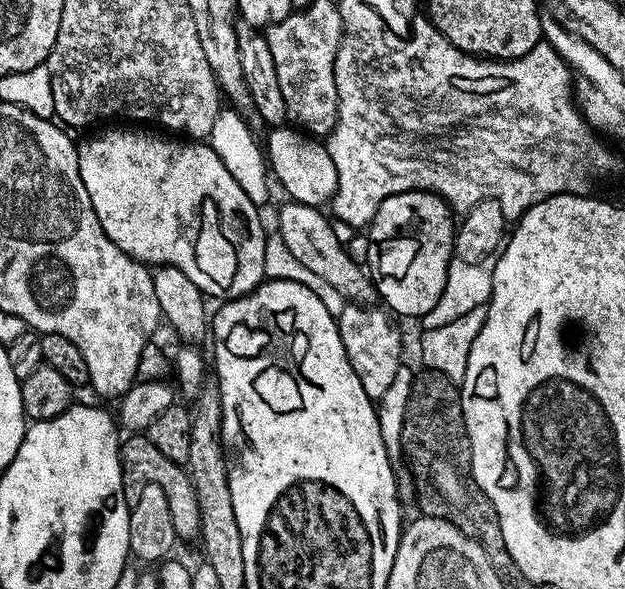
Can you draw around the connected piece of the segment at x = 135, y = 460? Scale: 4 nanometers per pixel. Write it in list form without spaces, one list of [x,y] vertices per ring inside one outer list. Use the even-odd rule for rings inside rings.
[[[131,433],[120,442],[119,460],[121,461],[121,485],[123,496],[128,507],[137,505],[141,493],[146,487],[160,487],[165,493],[173,497],[173,510],[175,518],[180,524],[187,523],[188,540],[195,541],[199,536],[199,510],[197,509],[197,497],[191,484],[191,476],[180,464],[169,461],[165,453],[153,445],[153,441],[147,439],[146,434]]]

